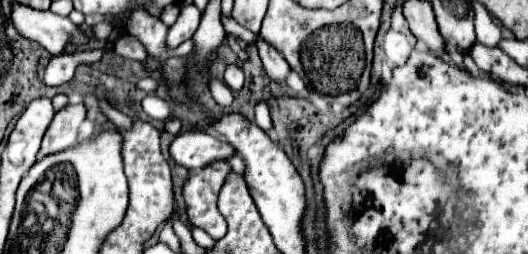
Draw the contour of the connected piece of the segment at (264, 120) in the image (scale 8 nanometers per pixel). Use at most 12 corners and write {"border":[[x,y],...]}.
{"border":[[257,102],[255,122],[263,130],[271,130],[267,104]]}

